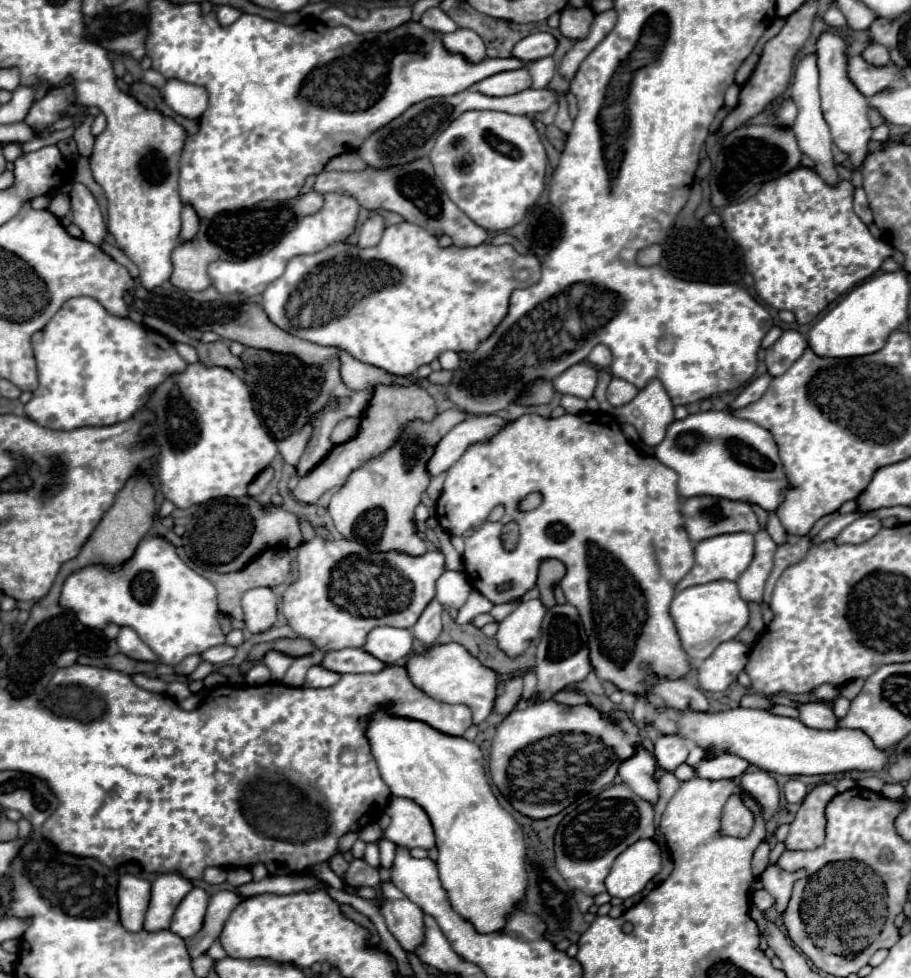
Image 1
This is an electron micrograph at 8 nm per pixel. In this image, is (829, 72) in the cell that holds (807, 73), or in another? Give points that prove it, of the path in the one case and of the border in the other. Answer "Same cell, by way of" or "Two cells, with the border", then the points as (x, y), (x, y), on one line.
Two cells, with the border (815, 54), (819, 73), (819, 94), (821, 97), (822, 113), (830, 128), (833, 144)

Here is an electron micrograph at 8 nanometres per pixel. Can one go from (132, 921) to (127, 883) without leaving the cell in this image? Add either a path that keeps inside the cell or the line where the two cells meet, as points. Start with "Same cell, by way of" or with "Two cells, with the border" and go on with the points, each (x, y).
Same cell, by way of (133, 891)

